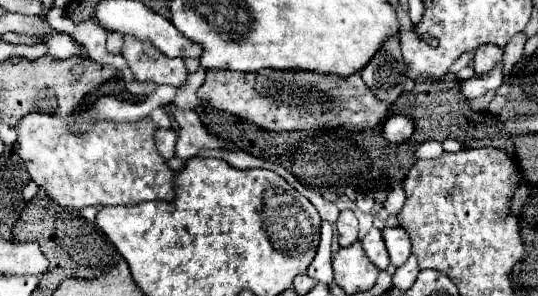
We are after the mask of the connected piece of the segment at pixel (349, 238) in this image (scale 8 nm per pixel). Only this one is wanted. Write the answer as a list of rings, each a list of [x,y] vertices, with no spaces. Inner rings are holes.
[[[342,210],[336,226],[338,226],[340,246],[352,246],[358,240],[358,220],[352,210]]]

